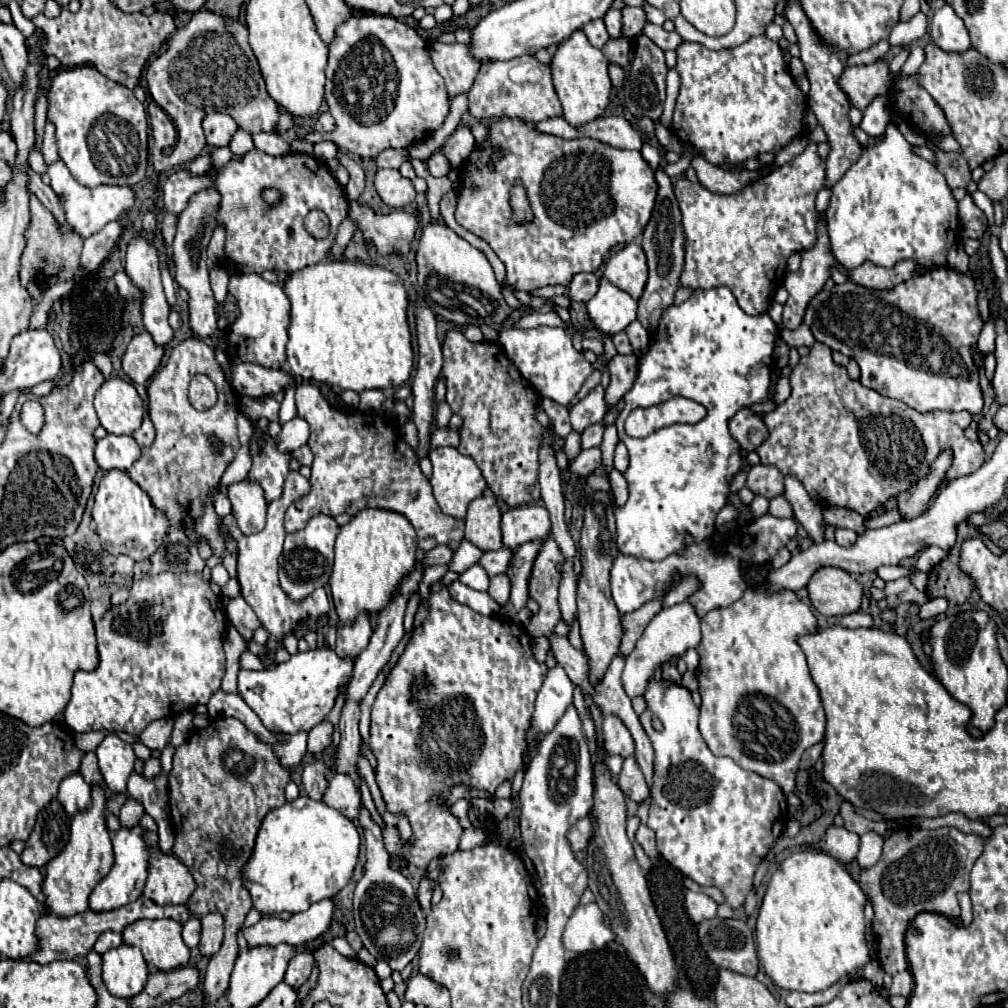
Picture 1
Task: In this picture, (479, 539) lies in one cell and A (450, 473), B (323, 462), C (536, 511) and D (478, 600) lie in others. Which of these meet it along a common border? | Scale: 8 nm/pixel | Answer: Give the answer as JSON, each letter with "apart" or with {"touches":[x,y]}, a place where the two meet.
{"A":{"touches":[473,500]},"B":{"touches":[463,528]},"C":{"touches":[501,530]},"D":"apart"}

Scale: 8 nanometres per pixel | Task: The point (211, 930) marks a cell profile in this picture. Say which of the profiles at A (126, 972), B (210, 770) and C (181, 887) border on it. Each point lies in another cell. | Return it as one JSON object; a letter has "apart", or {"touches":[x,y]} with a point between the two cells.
{"A":"apart","B":{"touches":[223,927]},"C":"apart"}

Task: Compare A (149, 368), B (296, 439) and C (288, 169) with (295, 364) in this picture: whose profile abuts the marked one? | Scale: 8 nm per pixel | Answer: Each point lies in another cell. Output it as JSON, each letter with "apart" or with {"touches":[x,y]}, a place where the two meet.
{"A":"apart","B":{"touches":[289,420]},"C":{"touches":[308,266]}}

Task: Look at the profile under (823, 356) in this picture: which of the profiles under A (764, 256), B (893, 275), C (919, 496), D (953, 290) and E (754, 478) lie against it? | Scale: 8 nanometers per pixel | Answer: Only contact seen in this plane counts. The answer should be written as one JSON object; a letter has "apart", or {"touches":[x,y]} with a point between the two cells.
{"A":"apart","B":"apart","C":{"touches":[930,467]},"D":{"touches":[911,406]},"E":{"touches":[773,466]}}

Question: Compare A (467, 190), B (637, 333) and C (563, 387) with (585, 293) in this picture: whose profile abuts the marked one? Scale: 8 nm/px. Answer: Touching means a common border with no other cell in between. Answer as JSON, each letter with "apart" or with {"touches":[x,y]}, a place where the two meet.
{"A":{"touches":[579,272]},"B":"apart","C":"apart"}

